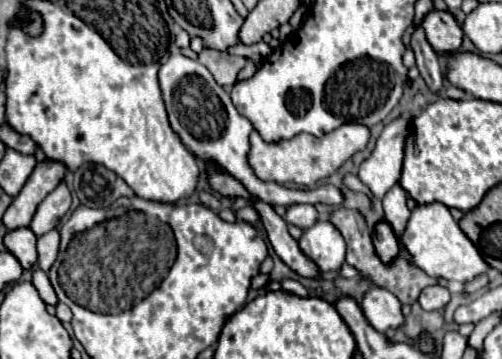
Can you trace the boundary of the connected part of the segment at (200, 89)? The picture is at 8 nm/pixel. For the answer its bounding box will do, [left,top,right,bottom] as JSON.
[159,53,345,207]

